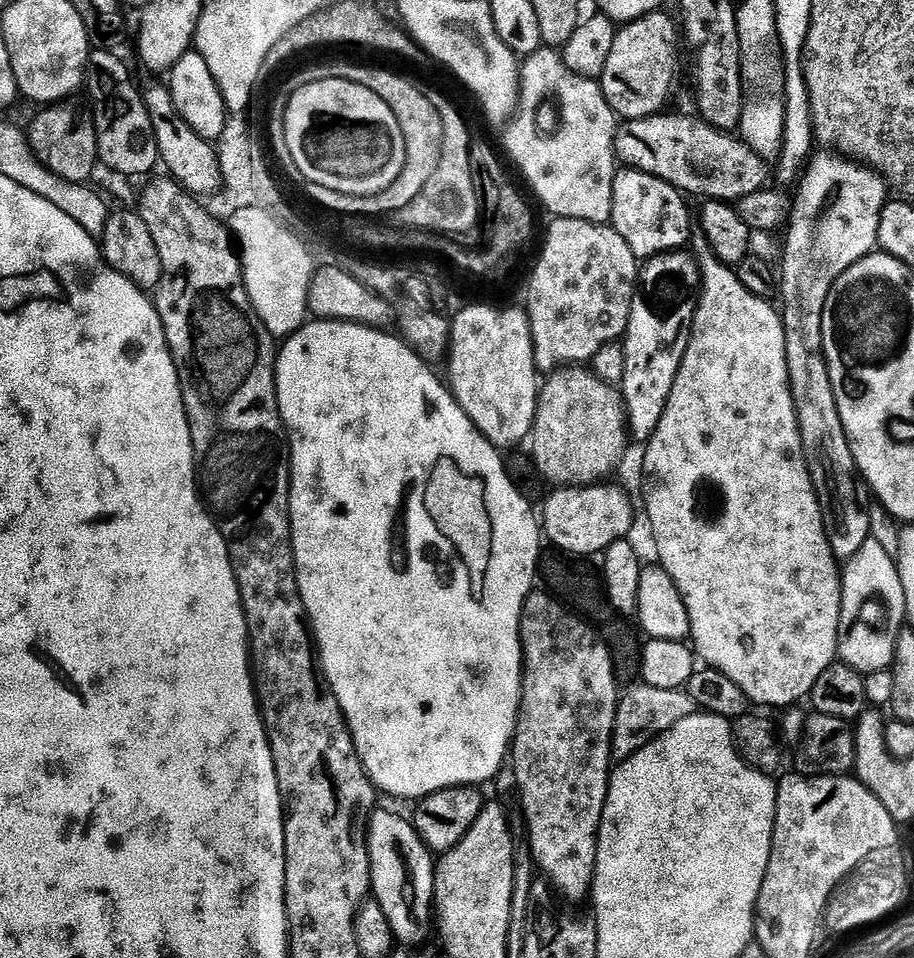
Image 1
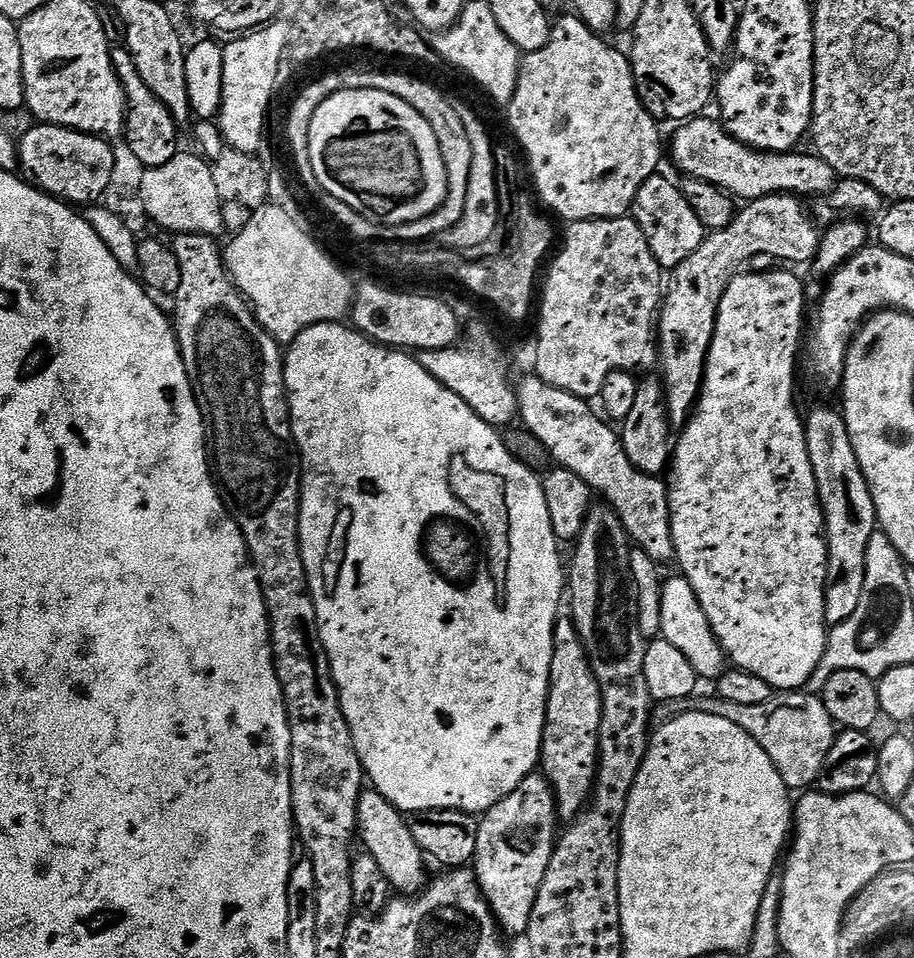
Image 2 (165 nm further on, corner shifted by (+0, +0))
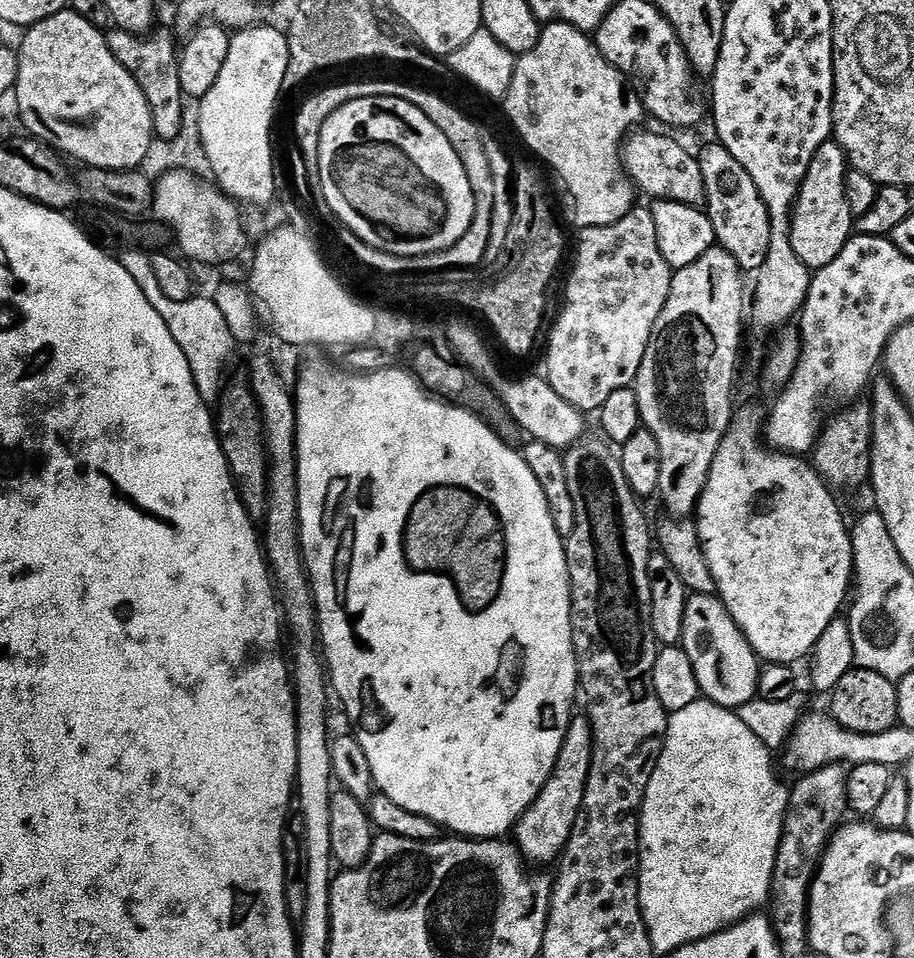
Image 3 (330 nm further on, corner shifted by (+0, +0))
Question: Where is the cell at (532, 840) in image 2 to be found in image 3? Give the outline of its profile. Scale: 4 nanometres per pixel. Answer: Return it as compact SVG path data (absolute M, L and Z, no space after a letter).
M584 714L573 715L566 738L562 742L562 750L558 754L558 762L546 786L542 786L538 798L534 798L534 802L523 812L514 829L514 843L529 865L555 865L559 861L560 854L574 830L574 822L580 813L582 794L586 792L586 778L590 772L591 757L592 727L588 717Z

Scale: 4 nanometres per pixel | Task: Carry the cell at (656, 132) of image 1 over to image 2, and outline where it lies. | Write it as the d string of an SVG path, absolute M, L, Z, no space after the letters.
M693 118L681 123L672 136L672 160L678 171L685 172L685 177L705 180L740 202L781 194L815 198L831 192L838 183L836 171L815 154L799 156L796 150L757 152L734 139L723 123L704 119Z

